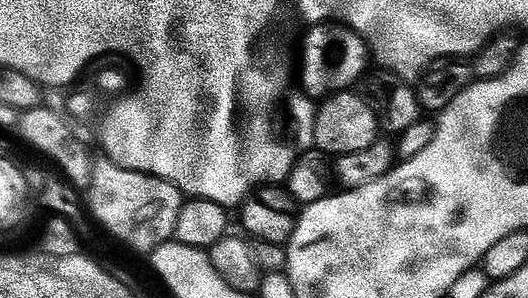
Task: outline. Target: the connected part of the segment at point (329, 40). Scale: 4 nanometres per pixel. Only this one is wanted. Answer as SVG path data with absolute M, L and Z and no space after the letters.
M327 22L316 24L305 29L306 37L302 40L302 85L301 91L315 102L325 101L331 96L353 89L368 71L368 49L365 40L353 30L341 24Z

